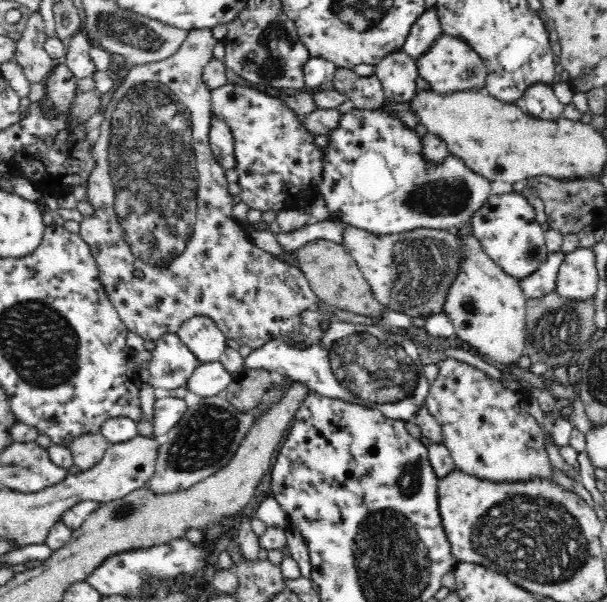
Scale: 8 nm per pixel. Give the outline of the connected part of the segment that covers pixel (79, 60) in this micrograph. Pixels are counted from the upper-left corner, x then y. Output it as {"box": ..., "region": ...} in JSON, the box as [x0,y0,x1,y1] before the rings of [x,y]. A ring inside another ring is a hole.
{"box":[63,32,97,79],"region":[[[85,32],[77,33],[66,44],[67,52],[63,61],[78,79],[92,77],[97,72],[97,66],[89,57],[89,49],[93,46]]]}

